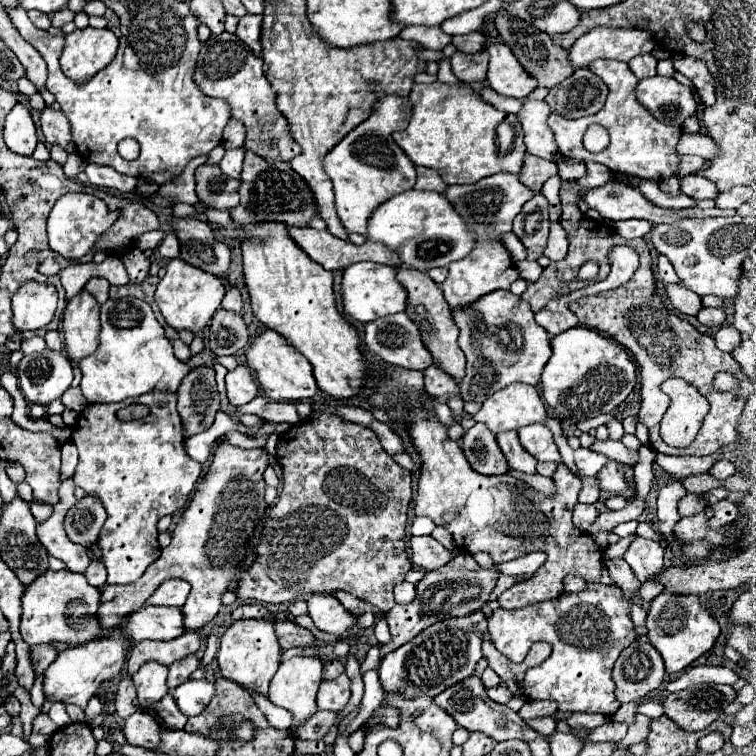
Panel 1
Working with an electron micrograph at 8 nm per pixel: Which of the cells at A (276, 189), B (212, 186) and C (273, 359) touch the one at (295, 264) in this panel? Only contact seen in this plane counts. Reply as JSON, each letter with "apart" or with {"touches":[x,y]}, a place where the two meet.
{"A":{"touches":[270,221]},"B":"apart","C":{"touches":[297,351]}}

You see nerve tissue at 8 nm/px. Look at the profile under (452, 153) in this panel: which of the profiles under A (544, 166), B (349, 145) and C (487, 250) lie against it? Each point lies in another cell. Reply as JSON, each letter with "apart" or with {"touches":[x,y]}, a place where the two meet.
{"A":{"touches":[521,164]},"B":{"touches":[402,149]},"C":{"touches":[483,177]}}

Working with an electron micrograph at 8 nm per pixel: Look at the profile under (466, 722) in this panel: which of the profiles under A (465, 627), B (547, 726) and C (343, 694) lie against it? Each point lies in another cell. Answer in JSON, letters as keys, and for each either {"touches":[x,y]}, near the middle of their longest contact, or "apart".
{"A":{"touches":[452,685]},"B":{"touches":[533,729]},"C":"apart"}

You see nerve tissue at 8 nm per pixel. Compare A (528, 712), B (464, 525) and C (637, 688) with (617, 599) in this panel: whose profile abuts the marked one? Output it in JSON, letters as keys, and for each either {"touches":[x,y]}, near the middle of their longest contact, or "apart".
{"A":{"touches":[545,700]},"B":{"touches":[532,604]},"C":{"touches":[613,666]}}

